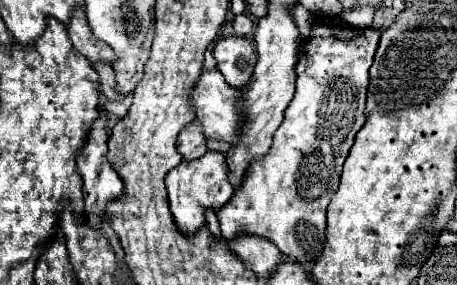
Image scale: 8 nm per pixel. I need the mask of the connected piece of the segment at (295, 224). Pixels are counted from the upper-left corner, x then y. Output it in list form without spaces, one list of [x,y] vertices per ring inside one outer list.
[[[318,17],[314,35],[310,41],[302,43],[302,53],[296,65],[296,93],[290,101],[282,125],[274,133],[274,143],[266,157],[254,161],[248,169],[248,177],[242,187],[234,193],[232,201],[216,213],[218,221],[224,223],[224,237],[230,241],[238,235],[258,235],[276,243],[276,247],[298,259],[304,265],[312,265],[324,249],[324,229],[326,229],[326,207],[330,197],[338,189],[344,159],[354,143],[354,135],[364,125],[364,103],[368,89],[368,69],[372,65],[380,33],[374,27],[366,29],[340,29],[334,25],[332,17]]]

